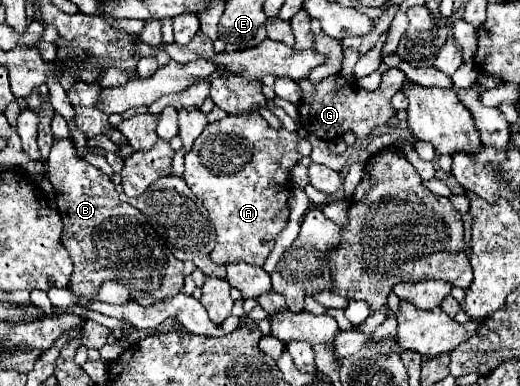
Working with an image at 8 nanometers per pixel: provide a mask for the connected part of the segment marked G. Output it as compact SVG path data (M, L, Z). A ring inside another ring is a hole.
M389 69L383 75L383 81L376 91L367 91L358 85L349 85L349 81L343 79L341 75L331 75L317 85L311 85L307 79L301 79L297 83L303 91L303 99L299 103L299 115L303 127L309 133L321 137L323 141L329 141L345 135L347 131L355 131L359 139L365 139L371 131L383 127L395 115L391 97L405 83L405 73L401 69Z

